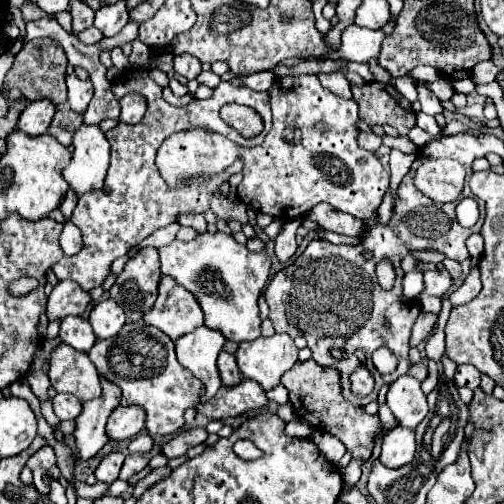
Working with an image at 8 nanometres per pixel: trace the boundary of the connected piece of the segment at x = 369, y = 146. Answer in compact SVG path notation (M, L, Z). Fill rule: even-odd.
M359 130L357 144L359 144L361 148L365 148L365 150L375 152L375 150L381 146L381 136L377 136L377 134L373 134L373 132L363 132L363 130Z

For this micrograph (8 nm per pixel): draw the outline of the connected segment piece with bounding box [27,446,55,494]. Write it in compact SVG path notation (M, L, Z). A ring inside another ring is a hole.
M51 446L39 448L39 450L27 460L27 466L29 466L31 472L33 472L33 484L35 484L35 488L37 488L41 494L45 494L47 486L43 484L41 476L43 476L51 466L55 466L55 452L53 452L53 448L51 448Z

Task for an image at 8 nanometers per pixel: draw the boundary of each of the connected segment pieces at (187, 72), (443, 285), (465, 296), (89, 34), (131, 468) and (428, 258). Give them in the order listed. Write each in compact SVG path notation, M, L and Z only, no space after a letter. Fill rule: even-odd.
M179 54L179 56L173 56L173 70L175 74L181 74L187 80L193 80L201 72L201 62L191 54Z
M427 270L425 274L425 292L431 296L443 296L451 286L451 274L443 270Z
M471 268L469 276L465 278L465 282L451 294L451 306L461 306L461 304L467 304L477 292L481 290L481 280L479 280L479 270L477 268Z
M91 26L91 28L87 28L86 30L78 34L77 37L83 43L91 45L101 40L101 38L103 38L103 34L101 34L101 31L97 30L97 28Z
M127 454L121 474L119 474L119 480L129 480L133 474L141 472L147 466L147 462L149 462L149 458L145 454Z
M415 250L413 256L417 260L421 260L424 263L439 264L444 260L444 254L440 252L429 252L429 250Z

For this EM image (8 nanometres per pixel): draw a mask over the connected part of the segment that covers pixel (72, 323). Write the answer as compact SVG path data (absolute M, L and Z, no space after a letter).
M67 316L67 318L63 318L59 336L61 336L61 340L65 344L73 346L79 352L91 350L91 346L97 342L89 320L85 320L81 316Z

